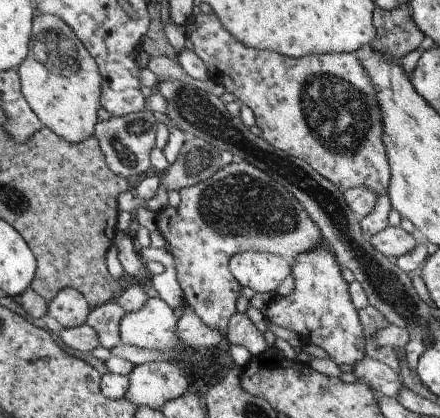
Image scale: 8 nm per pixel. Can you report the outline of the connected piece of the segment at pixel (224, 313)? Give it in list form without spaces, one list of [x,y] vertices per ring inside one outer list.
[[[232,162],[222,166],[214,175],[211,175],[206,181],[195,183],[193,186],[186,186],[180,188],[179,194],[181,197],[180,203],[177,207],[164,206],[156,211],[156,216],[154,221],[156,222],[157,229],[164,236],[167,241],[167,247],[172,252],[175,259],[175,268],[177,271],[177,280],[181,285],[182,291],[184,292],[185,302],[190,306],[198,317],[206,324],[209,328],[219,329],[224,336],[227,333],[227,325],[230,318],[237,312],[236,311],[236,299],[241,295],[240,289],[241,285],[239,281],[232,275],[229,270],[230,258],[237,253],[242,252],[272,252],[277,256],[282,256],[285,260],[292,265],[294,258],[299,256],[301,253],[310,251],[314,246],[319,246],[324,244],[325,246],[330,246],[321,237],[319,227],[312,221],[312,218],[308,215],[308,212],[302,207],[302,204],[283,186],[280,185],[274,178],[271,178],[268,173],[254,167],[248,162]]]

